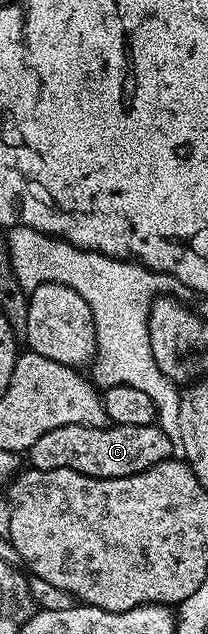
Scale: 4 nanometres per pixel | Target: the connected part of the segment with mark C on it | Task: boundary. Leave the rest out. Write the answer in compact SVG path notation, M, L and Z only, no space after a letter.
M70 424L62 428L54 428L38 436L34 444L26 452L26 462L34 470L53 470L54 468L70 468L74 472L82 472L95 478L121 478L134 476L152 468L154 464L169 461L173 457L174 444L166 432L162 432L159 424L150 426L83 426Z

